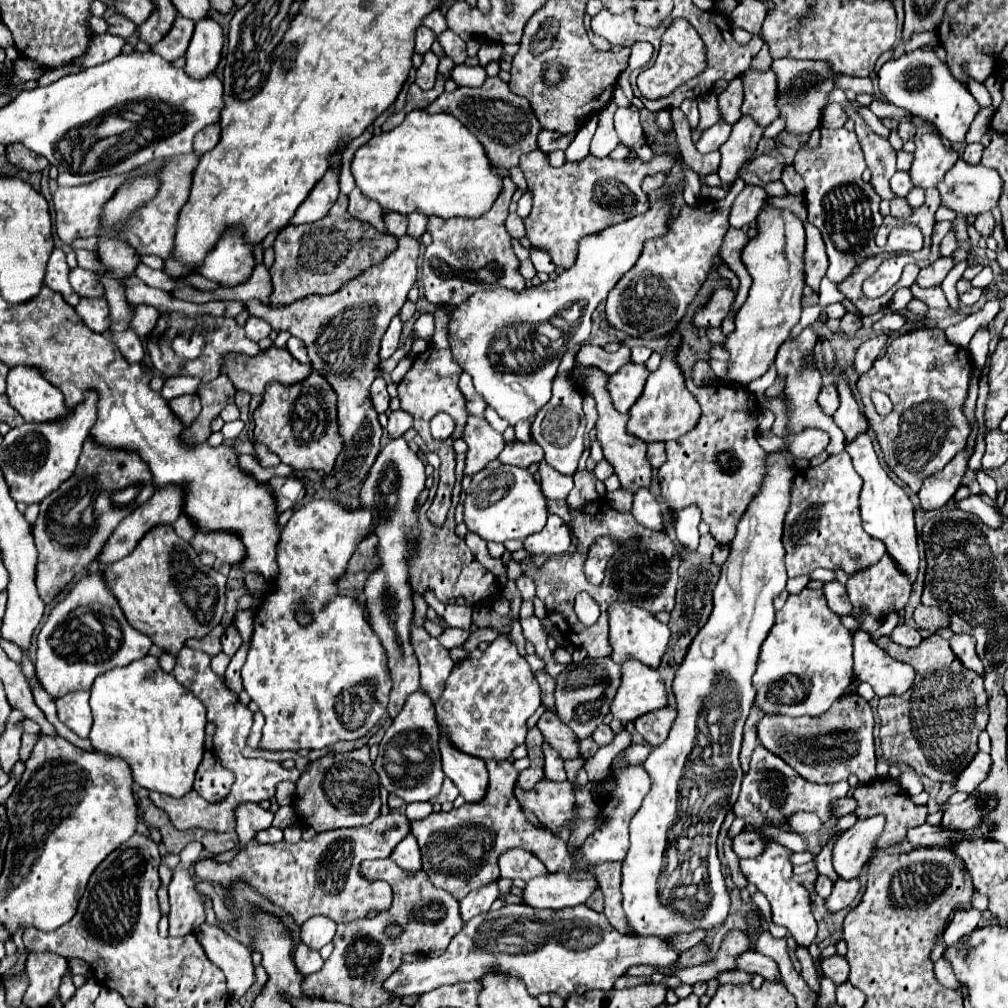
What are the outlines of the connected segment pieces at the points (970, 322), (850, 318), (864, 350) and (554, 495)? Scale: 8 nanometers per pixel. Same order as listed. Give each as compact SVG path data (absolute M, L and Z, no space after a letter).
M989 299L981 311L971 313L971 315L967 315L961 323L951 325L949 329L945 329L947 341L953 343L953 345L957 345L957 347L963 347L963 349L965 349L965 347L969 345L971 337L975 335L975 331L977 331L979 327L987 325L987 323L999 313L999 303L1001 303L999 299Z
M847 313L841 319L841 331L847 333L847 335L853 335L857 329L861 329L861 317L859 315L853 315L853 313Z
M879 335L879 337L867 339L867 341L857 349L855 363L853 363L853 365L855 365L855 371L857 371L857 373L865 373L885 347L887 347L887 335Z
M545 459L539 463L539 477L543 495L547 495L549 499L567 499L569 491L573 489L573 477L555 471L545 463Z

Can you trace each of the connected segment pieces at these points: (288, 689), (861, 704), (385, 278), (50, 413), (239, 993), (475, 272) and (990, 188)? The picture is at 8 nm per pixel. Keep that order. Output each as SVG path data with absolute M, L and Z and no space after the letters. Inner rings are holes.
M315 499L307 505L303 505L301 509L297 509L293 513L293 517L289 519L289 523L285 525L283 533L281 533L281 541L277 545L277 565L279 565L279 573L277 577L271 581L273 591L269 591L263 597L263 603L257 607L255 617L253 617L253 637L251 637L251 647L249 647L249 655L247 661L243 665L243 683L245 683L245 691L249 693L251 701L255 701L261 709L261 713L265 715L265 727L263 727L263 741L261 741L261 749L271 749L271 751L299 751L299 749L323 749L327 745L333 745L337 741L353 741L359 739L363 735L367 735L385 715L387 711L387 701L389 701L389 691L391 691L391 677L389 677L389 669L387 669L387 657L385 657L385 649L377 637L377 633L371 629L371 625L367 623L365 611L363 607L357 603L357 599L353 597L337 597L339 591L339 579L347 569L347 563L353 555L353 549L357 547L359 539L363 535L367 535L371 531L371 513L369 511L347 511L345 507L337 505L335 501L325 501L325 499ZM305 611L311 615L311 623L309 625L301 625L297 621L297 613Z
M843 695L831 711L819 717L769 717L757 723L759 741L771 753L783 757L805 779L817 783L837 783L849 775L857 775L861 783L871 783L875 775L875 747L873 747L873 713L861 695Z
M403 235L397 239L397 247L379 265L371 267L365 273L359 273L355 279L349 279L347 283L343 283L343 287L339 287L339 291L335 291L331 295L309 295L309 299L297 299L295 303L277 307L277 309L267 307L259 299L245 302L251 315L271 323L271 327L275 331L289 331L291 335L299 337L305 343L313 371L319 375L325 375L325 379L331 383L331 387L337 395L337 421L339 421L339 433L343 435L343 451L339 453L339 457L335 461L335 469L333 469L333 477L337 479L337 487L335 487L337 493L347 493L347 491L355 489L357 485L361 485L381 449L379 439L381 439L383 429L377 421L377 411L371 403L369 387L375 381L375 377L379 375L381 337L387 331L389 321L399 313L399 309L407 301L407 293L413 287L413 283L417 281L419 251L421 251L421 243L413 235Z
M11 367L5 393L27 423L55 421L67 411L61 391L47 383L43 371L35 371L35 367Z
M203 923L203 927L195 931L195 937L199 939L201 947L205 947L207 957L223 969L231 997L241 999L255 981L249 947L241 945L229 933L209 923Z
M505 175L503 191L487 215L481 215L479 219L429 217L427 231L431 233L433 243L425 249L421 263L421 281L425 287L425 299L429 303L457 307L475 291L489 291L495 287L507 287L511 291L525 289L525 279L519 273L519 259L511 247L511 235L505 231L507 209L513 193L515 183Z
M957 159L955 167L951 167L951 171L947 171L943 181L937 185L941 193L941 203L961 215L979 215L993 209L999 201L1001 187L1003 181L995 169L987 169L983 165L971 165L963 159Z

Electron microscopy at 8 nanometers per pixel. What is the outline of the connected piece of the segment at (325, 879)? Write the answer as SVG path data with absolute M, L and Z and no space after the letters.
M391 811L389 815L377 817L367 827L333 829L317 833L311 841L299 841L295 845L285 841L269 845L251 841L241 847L229 863L213 859L197 861L195 877L201 881L217 881L223 887L233 881L247 881L259 893L291 913L299 925L315 915L325 915L335 923L355 921L367 917L371 911L385 911L393 900L392 889L385 881L367 881L361 875L361 861L389 857L393 847L409 833L409 829L409 819Z

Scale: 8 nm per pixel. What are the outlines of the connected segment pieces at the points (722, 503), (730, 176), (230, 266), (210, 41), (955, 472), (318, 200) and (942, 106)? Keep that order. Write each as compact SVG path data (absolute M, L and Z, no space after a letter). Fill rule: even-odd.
M687 379L687 389L701 405L701 419L699 419L697 427L693 427L687 435L665 443L667 461L659 469L659 489L661 489L661 497L669 505L671 525L675 525L675 519L683 507L697 505L701 511L701 519L707 521L707 525L711 527L713 539L717 543L725 545L725 543L731 543L731 539L735 537L735 523L737 523L739 515L743 513L743 509L747 507L751 495L755 495L755 491L763 479L765 451L757 443L757 411L759 411L759 407L757 407L757 401L747 391L729 389L725 383L719 383L719 381L705 385L705 387L695 387L693 381ZM723 453L729 455L727 469L723 469L719 463L719 457Z
M741 117L733 129L729 139L721 145L721 165L719 177L723 183L733 183L741 167L753 159L755 147L763 135L763 127L759 127L751 117Z
M235 229L227 231L219 239L211 255L207 255L197 269L207 279L219 281L227 287L235 287L249 279L253 267L255 267L253 249L243 241L241 233Z
M211 17L199 19L195 23L193 39L185 53L185 57L187 57L185 71L195 79L207 77L209 73L215 71L215 67L221 59L221 49L223 49L221 25Z
M973 449L959 451L937 475L931 475L923 481L923 487L919 491L919 501L923 511L933 511L949 503L953 499L957 487L961 485L961 479L967 469L967 461L971 457Z
M327 171L321 181L311 189L309 197L299 205L295 217L291 219L291 223L313 223L313 221L319 221L327 215L329 207L337 201L339 197L339 173L331 173Z
M915 49L903 53L899 59L889 59L879 69L879 89L889 103L907 109L913 117L921 117L933 123L937 131L951 143L963 141L975 113L979 111L979 103L967 91L967 87L959 83L959 79L951 77L947 63L927 49Z

